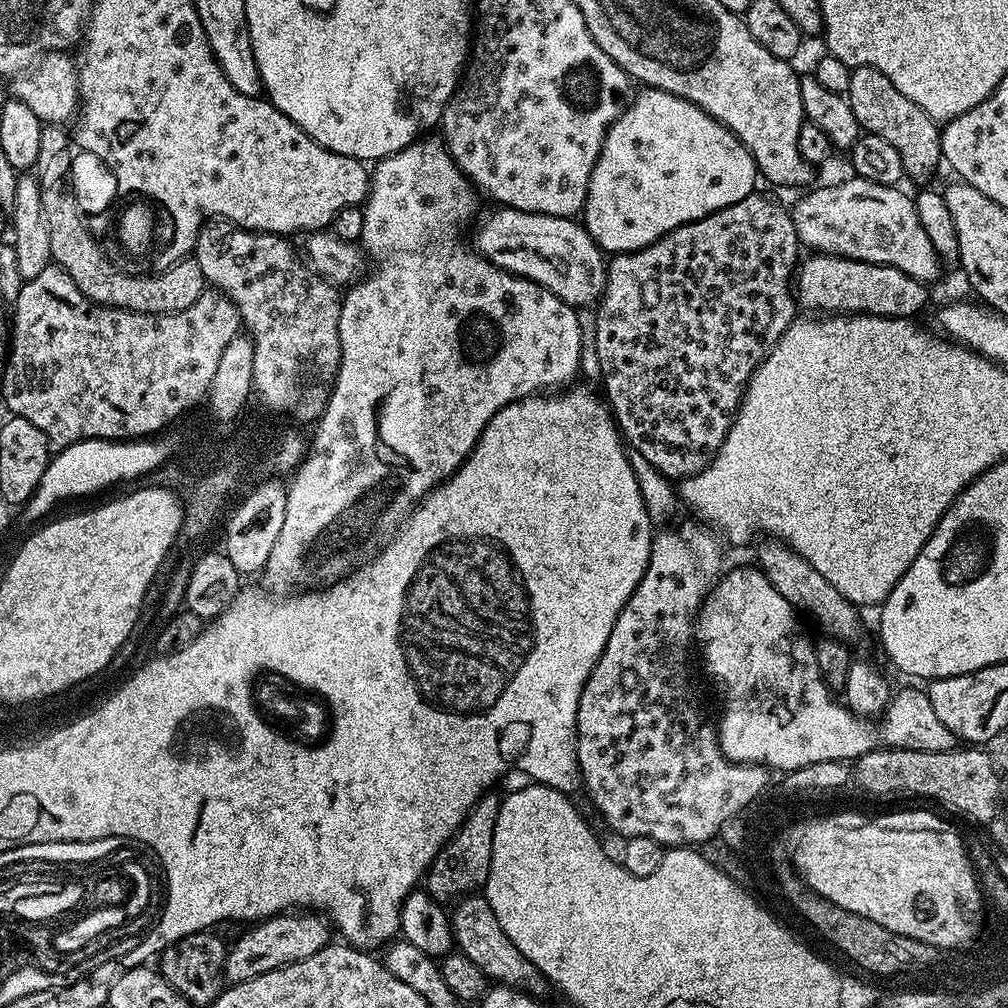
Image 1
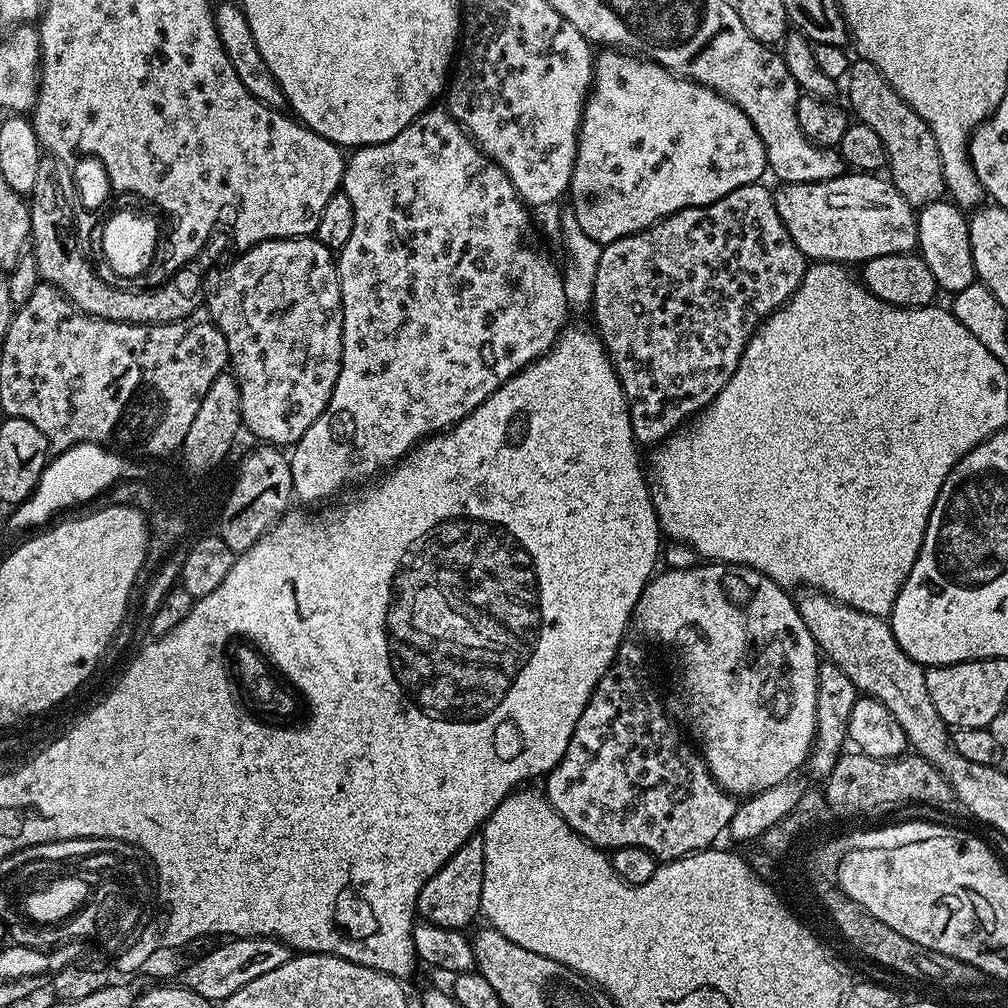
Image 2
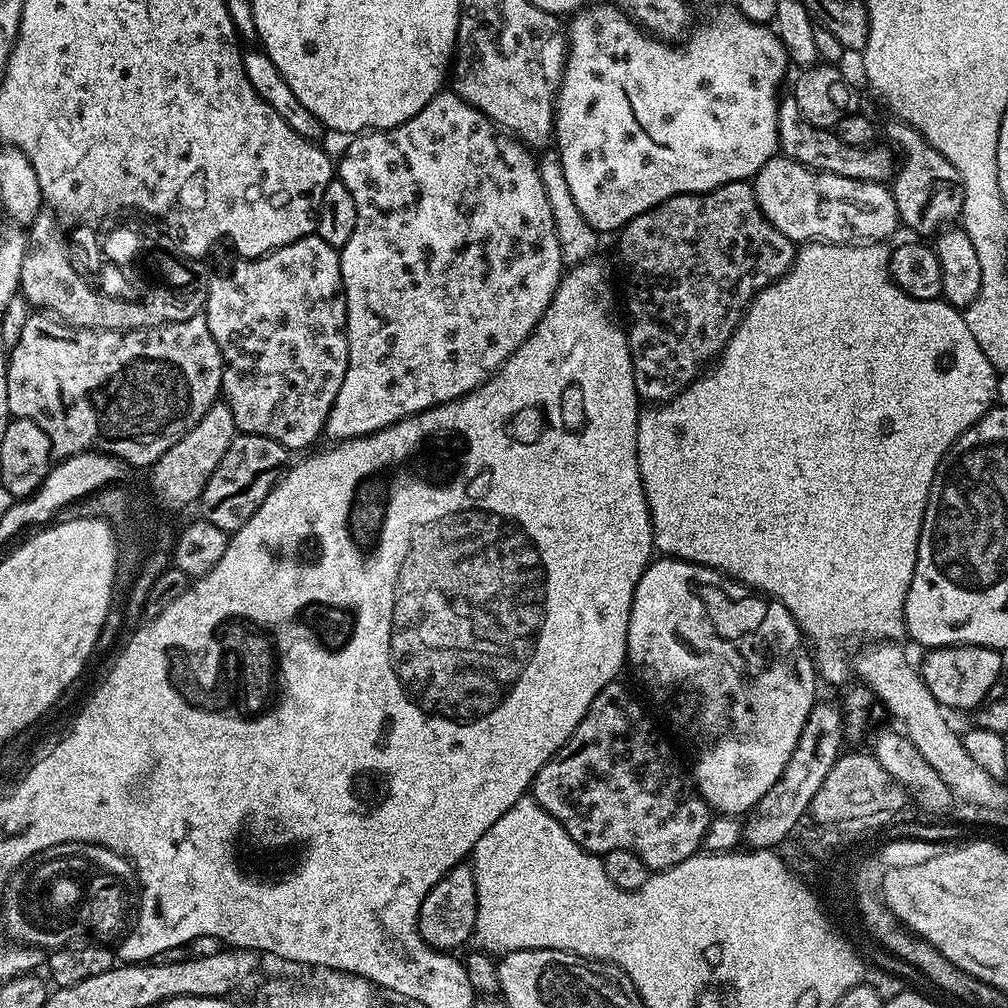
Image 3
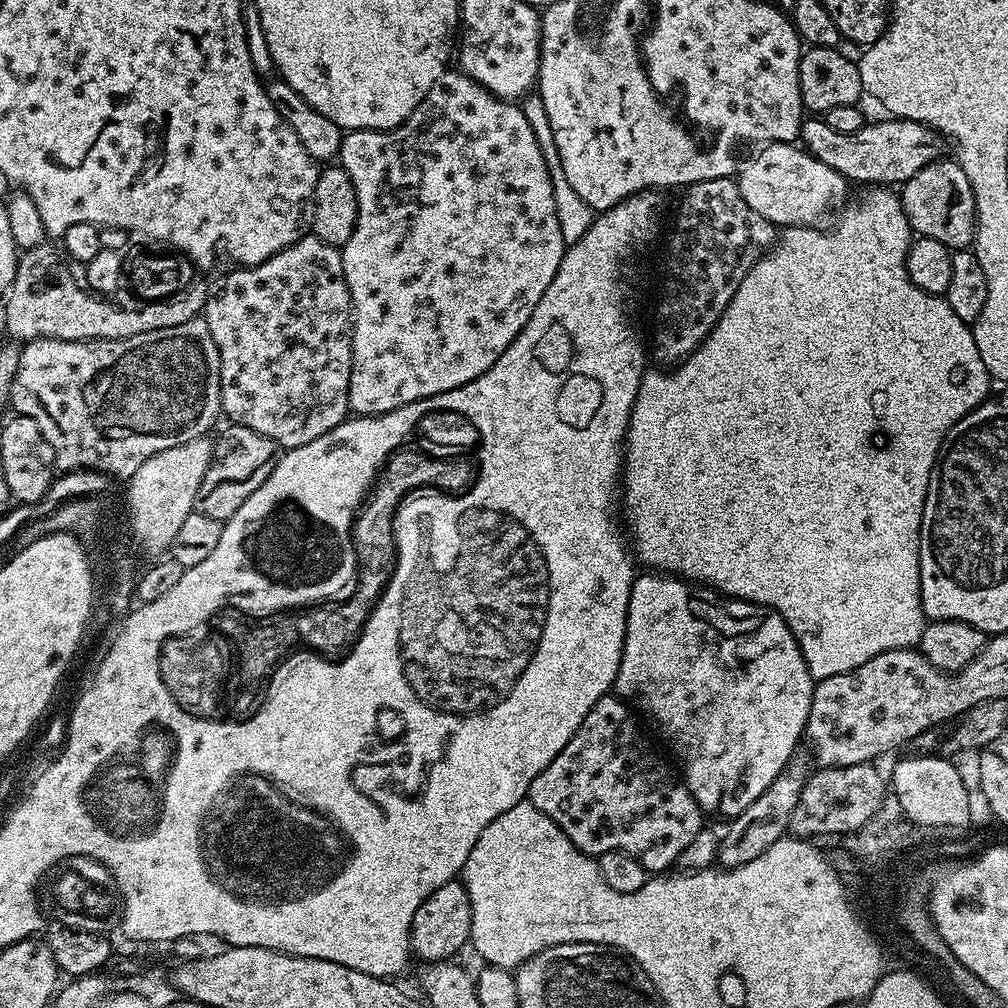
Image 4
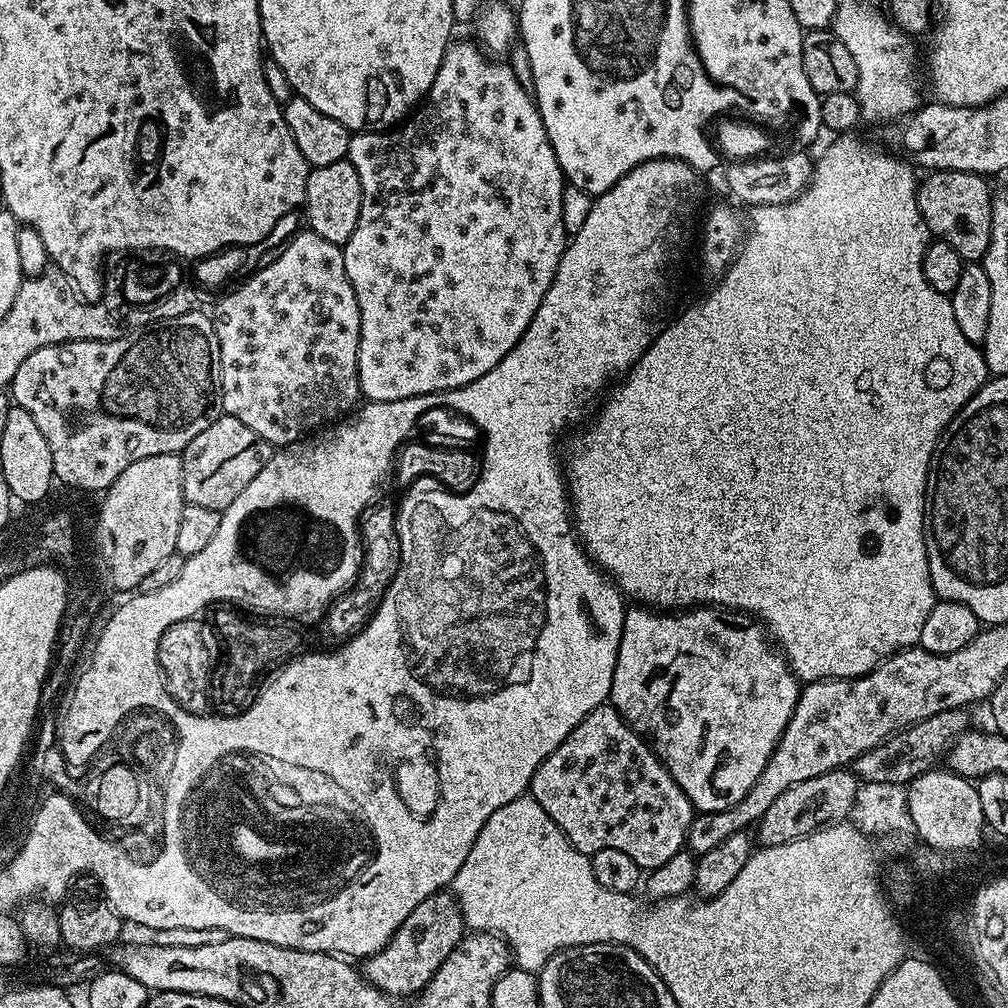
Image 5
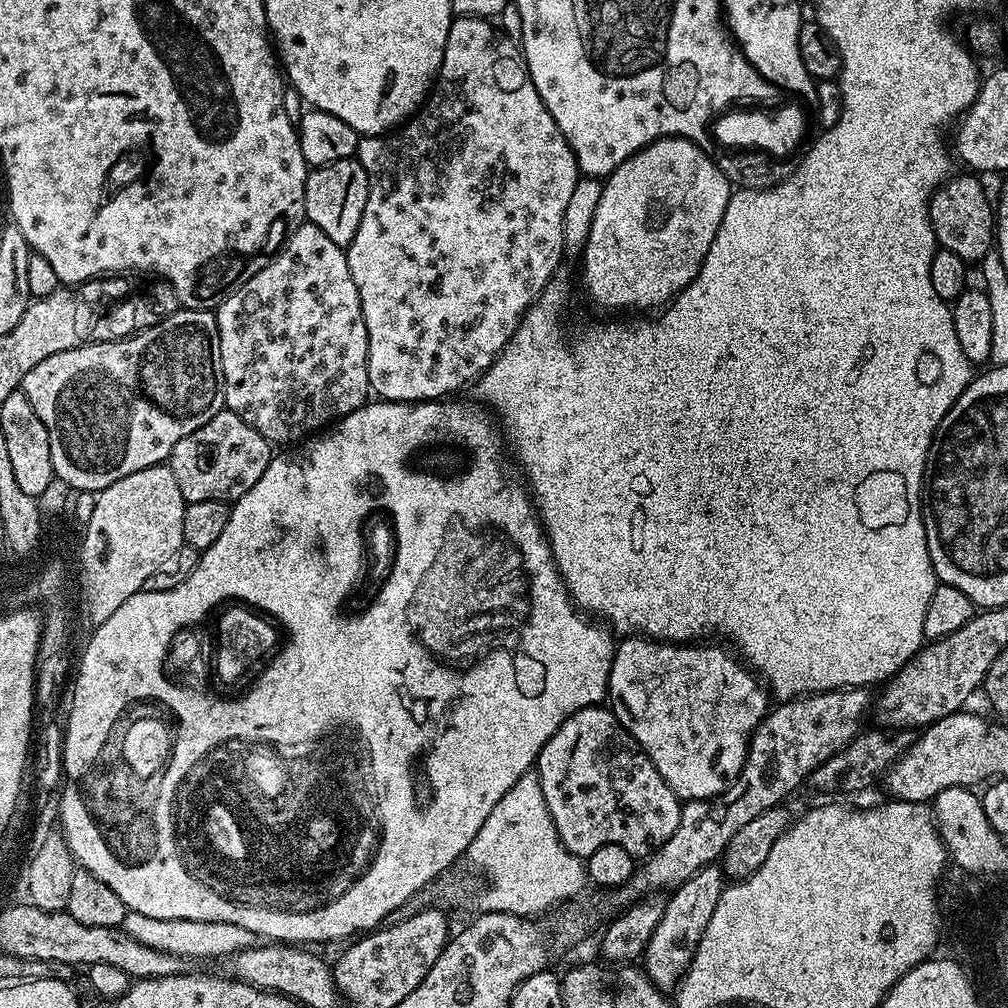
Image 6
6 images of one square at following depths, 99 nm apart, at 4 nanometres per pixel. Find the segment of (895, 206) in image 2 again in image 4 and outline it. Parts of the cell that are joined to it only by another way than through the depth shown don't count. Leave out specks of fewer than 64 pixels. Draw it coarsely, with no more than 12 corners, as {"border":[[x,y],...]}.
{"border":[[795,143],[739,169],[742,198],[781,229],[814,228],[849,181]]}

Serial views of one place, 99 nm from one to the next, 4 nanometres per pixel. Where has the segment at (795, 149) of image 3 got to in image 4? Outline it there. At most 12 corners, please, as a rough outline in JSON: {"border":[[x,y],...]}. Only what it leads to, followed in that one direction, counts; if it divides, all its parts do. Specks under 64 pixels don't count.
{"border":[[913,120],[854,134],[800,125],[807,151],[867,186],[903,186],[941,159],[939,132]]}

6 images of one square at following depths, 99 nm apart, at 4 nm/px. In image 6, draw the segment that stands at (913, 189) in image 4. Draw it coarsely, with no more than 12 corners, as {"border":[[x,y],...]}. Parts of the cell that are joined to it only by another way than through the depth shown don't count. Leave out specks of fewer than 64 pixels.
{"border":[[953,175],[928,200],[940,248],[980,262],[994,204],[979,175]]}

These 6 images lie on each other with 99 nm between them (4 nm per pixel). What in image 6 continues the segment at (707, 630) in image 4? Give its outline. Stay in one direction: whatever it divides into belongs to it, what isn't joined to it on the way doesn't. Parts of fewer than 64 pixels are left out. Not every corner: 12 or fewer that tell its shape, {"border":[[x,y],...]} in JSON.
{"border":[[716,642],[616,644],[607,707],[684,802],[728,791],[770,711]]}

